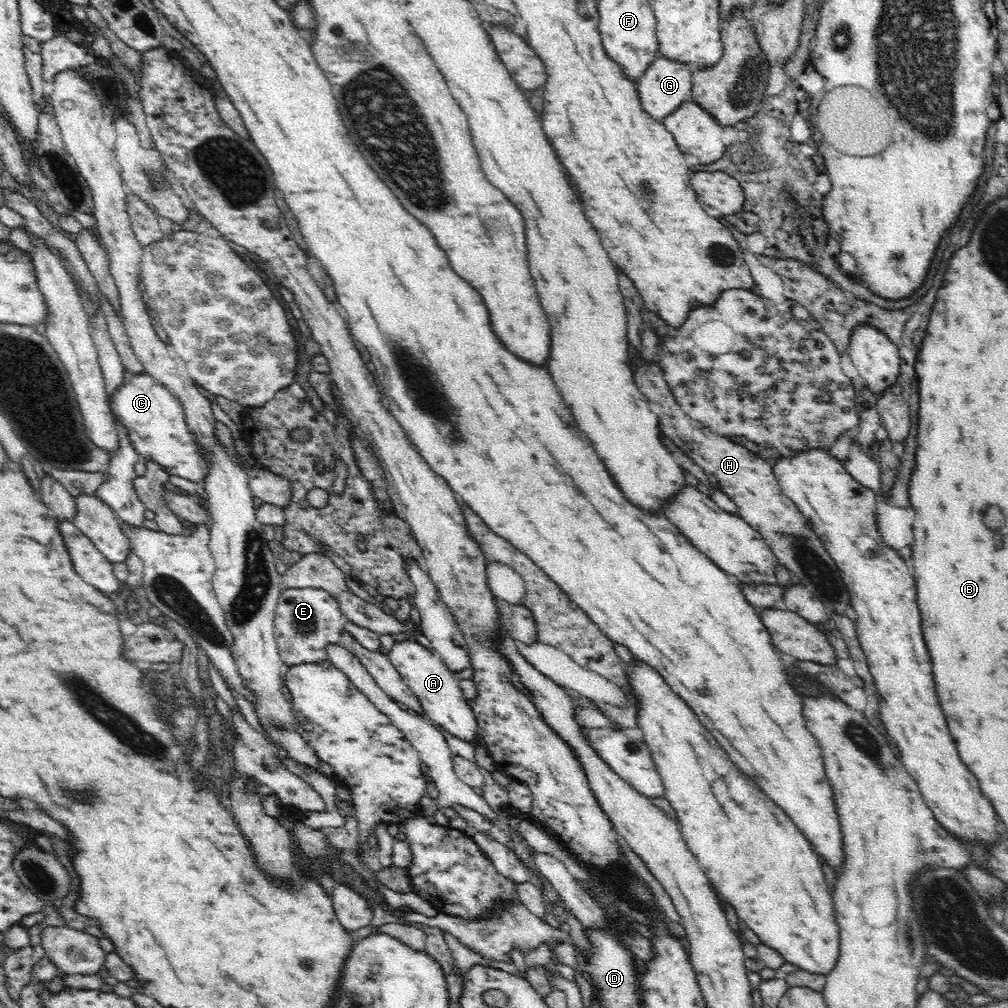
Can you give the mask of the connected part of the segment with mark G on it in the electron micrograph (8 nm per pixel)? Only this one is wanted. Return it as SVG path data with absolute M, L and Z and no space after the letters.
M658 56L638 78L637 89L646 113L663 121L672 116L685 102L690 100L693 87L692 66Z

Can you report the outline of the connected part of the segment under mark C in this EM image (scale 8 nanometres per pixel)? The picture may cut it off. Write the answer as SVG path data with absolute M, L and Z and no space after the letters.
M125 370L124 385L112 394L110 401L114 417L124 425L128 438L140 459L152 461L170 476L179 476L200 484L211 462L198 449L189 429L183 424L184 407L179 398L173 396L162 383L153 380L148 373Z

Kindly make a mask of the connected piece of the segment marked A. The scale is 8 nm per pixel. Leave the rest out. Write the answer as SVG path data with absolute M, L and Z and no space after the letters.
M414 639L398 641L390 650L389 659L421 702L422 712L429 721L439 725L440 730L448 730L452 736L477 745L479 738L476 715L472 712L472 707L468 706L468 699L460 687L460 681L454 678L454 673L441 658Z

